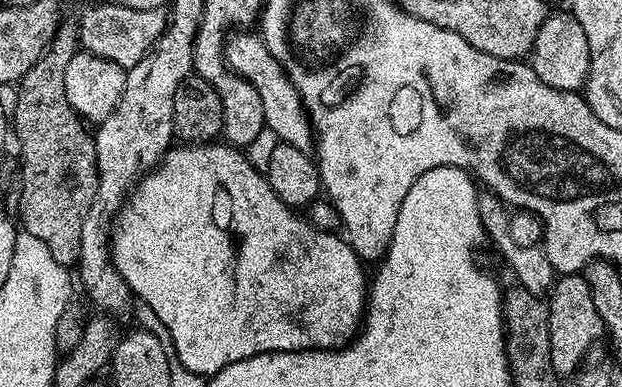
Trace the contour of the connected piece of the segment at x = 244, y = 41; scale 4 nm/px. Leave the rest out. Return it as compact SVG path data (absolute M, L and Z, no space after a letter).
M240 29L227 40L224 62L241 79L245 79L247 83L254 85L254 89L258 89L258 97L262 97L265 128L269 132L273 131L279 142L294 145L294 149L311 152L314 147L312 121L304 109L304 103L300 99L296 84L292 83L288 74L285 73L283 65L277 59L273 59L272 54L266 49L263 38L256 33L248 34L252 33Z

